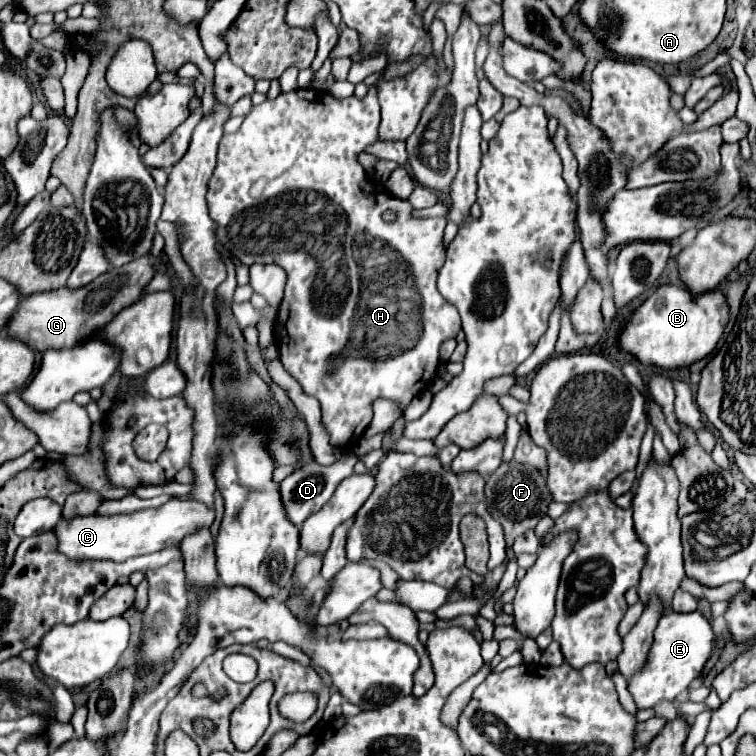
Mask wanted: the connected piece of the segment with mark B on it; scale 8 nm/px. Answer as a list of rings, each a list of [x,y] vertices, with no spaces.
[[[663,285],[629,315],[627,325],[619,331],[617,347],[643,365],[661,369],[689,367],[717,347],[727,319],[729,307],[721,291],[707,291],[695,297],[685,287]]]

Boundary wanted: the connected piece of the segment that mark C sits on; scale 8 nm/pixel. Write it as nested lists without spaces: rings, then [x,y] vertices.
[[[173,499],[157,509],[143,509],[135,513],[121,515],[77,515],[73,519],[63,519],[55,527],[57,551],[73,561],[127,561],[129,557],[155,553],[169,545],[181,543],[185,535],[197,531],[199,527],[211,527],[215,521],[215,511],[205,509],[205,505],[187,499]]]

